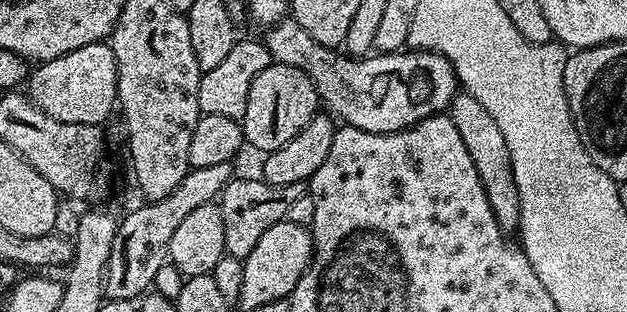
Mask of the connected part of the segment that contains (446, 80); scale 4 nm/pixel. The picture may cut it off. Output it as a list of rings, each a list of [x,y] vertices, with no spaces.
[[[287,16],[265,31],[264,41],[271,59],[279,66],[295,66],[308,75],[318,90],[319,99],[330,105],[329,113],[347,126],[355,126],[364,132],[391,134],[407,130],[433,114],[443,113],[459,89],[454,65],[434,50],[403,48],[397,53],[375,53],[373,56],[347,56],[328,46],[315,46],[312,36],[296,24],[293,16]]]

